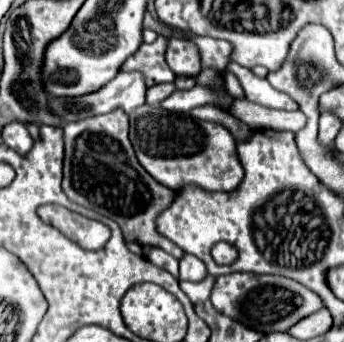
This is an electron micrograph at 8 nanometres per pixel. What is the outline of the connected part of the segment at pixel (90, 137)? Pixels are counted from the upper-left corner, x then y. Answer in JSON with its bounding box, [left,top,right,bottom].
[62,111,184,259]

